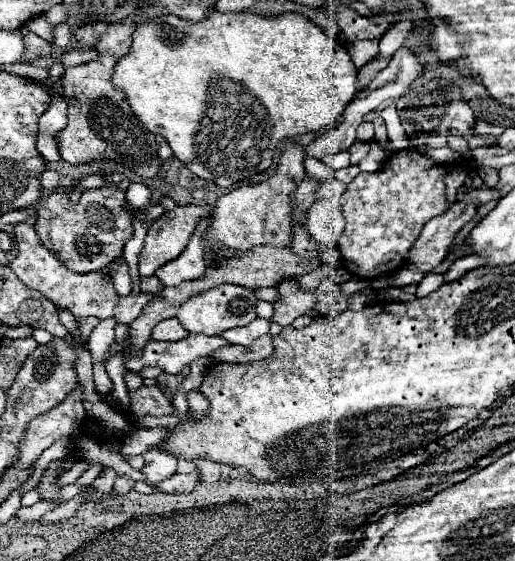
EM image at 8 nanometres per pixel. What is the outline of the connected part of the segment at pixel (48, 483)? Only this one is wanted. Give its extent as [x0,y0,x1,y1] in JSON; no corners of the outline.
[39,461,61,499]

